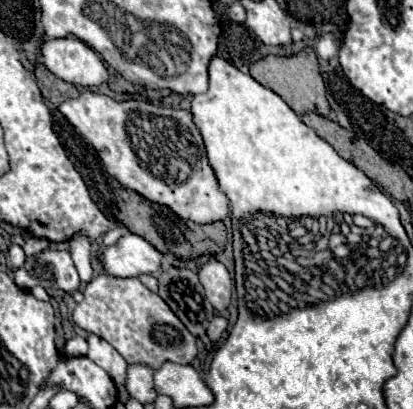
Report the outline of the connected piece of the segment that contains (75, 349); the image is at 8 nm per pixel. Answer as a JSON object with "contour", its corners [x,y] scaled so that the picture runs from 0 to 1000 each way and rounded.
{"contour":[[[182,822],[182,826],[162,831],[153,866],[157,866],[157,875],[191,875],[191,870],[206,870],[206,866],[211,866],[211,836],[206,836],[196,822]]]}

